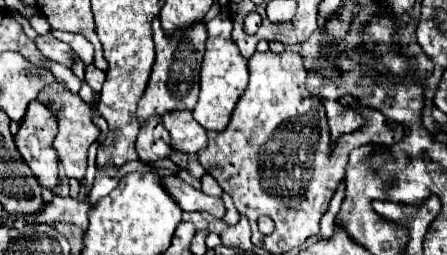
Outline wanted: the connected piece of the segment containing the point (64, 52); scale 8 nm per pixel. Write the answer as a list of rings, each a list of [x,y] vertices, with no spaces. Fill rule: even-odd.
[[[38,35],[36,37],[36,47],[52,61],[58,61],[66,67],[72,67],[74,65],[74,51],[70,49],[70,45],[54,39],[52,35]]]

